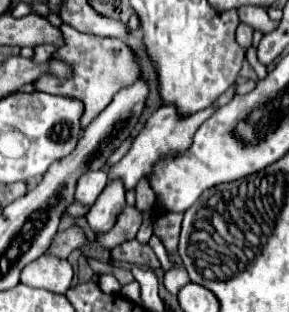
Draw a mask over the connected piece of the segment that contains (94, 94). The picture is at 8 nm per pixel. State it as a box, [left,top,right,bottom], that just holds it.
[32,24,140,128]

